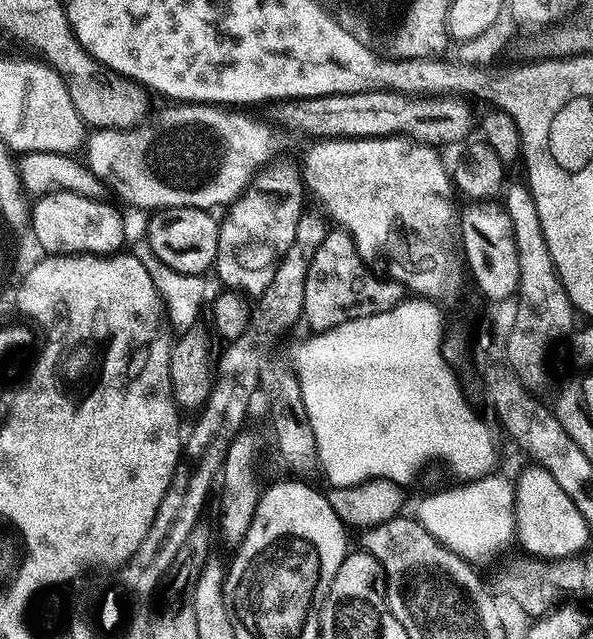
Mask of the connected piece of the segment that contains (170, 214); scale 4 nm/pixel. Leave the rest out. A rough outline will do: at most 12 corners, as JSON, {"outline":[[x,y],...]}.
{"outline":[[164,207],[144,242],[180,273],[205,276],[218,257],[217,218]]}

